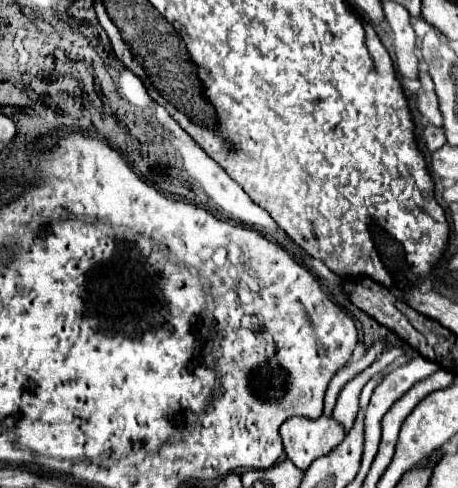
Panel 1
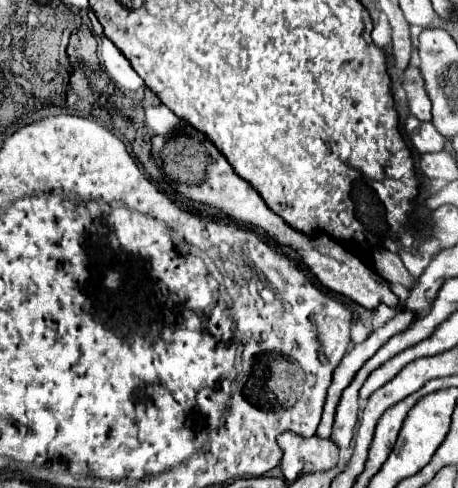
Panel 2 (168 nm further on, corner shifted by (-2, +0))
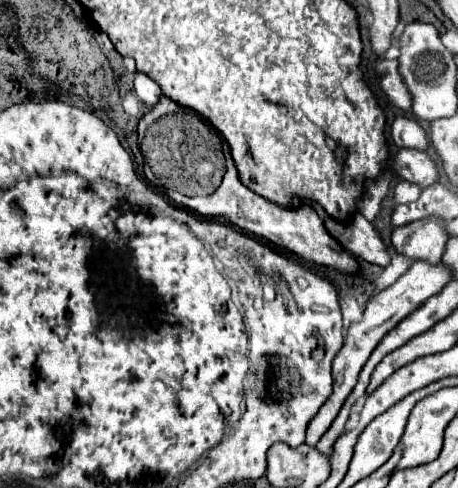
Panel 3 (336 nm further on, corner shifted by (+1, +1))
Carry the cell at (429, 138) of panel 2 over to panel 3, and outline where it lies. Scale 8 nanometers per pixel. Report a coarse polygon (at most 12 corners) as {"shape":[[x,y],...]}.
{"shape":[[396,117],[390,137],[396,147],[426,151],[428,135],[414,119]]}

